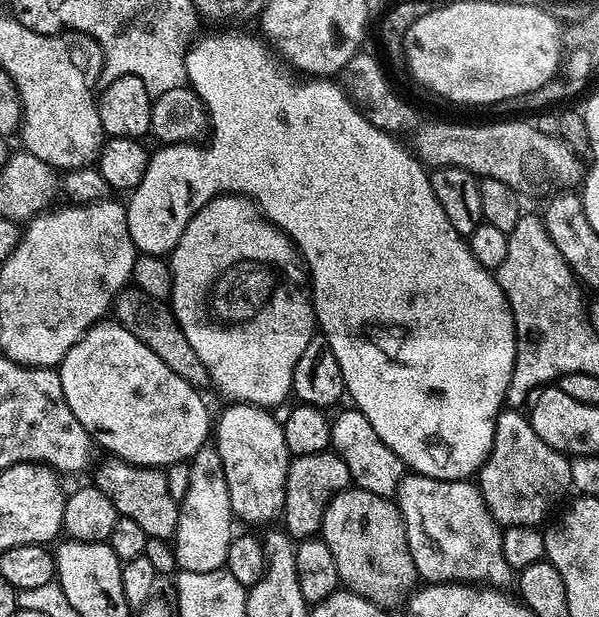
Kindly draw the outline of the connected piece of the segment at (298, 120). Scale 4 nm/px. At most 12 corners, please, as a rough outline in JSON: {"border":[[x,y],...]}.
{"border":[[198,36],[206,145],[128,194],[138,254],[248,198],[348,400],[472,478],[517,324],[426,166],[260,36]]}

